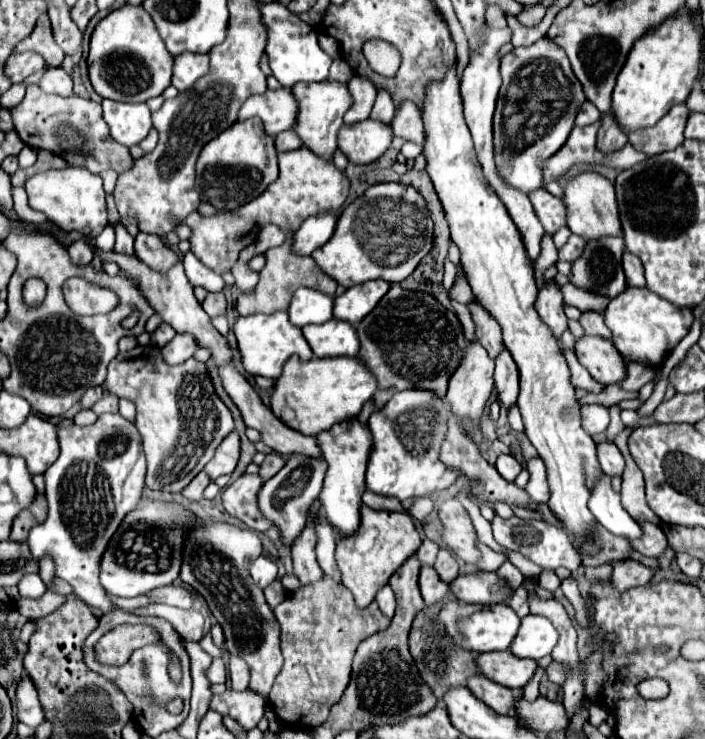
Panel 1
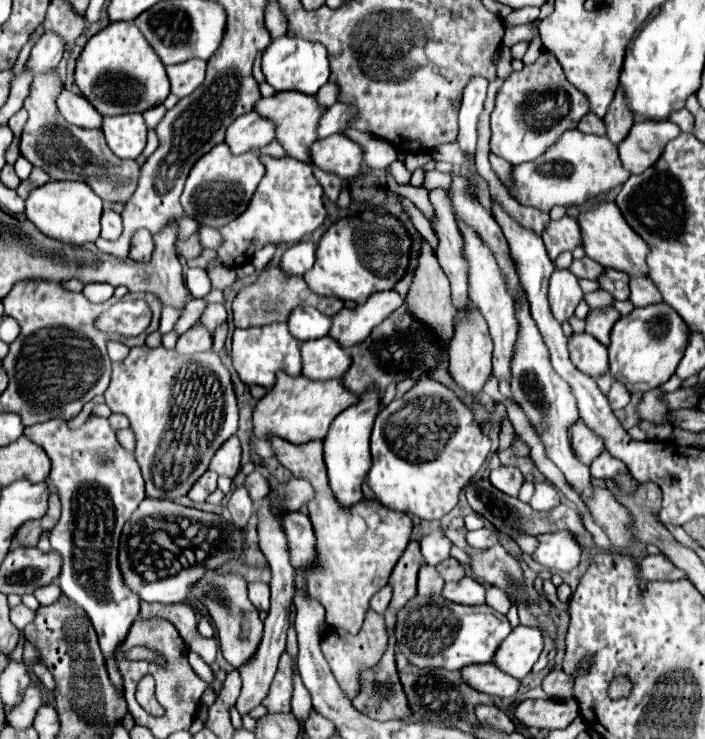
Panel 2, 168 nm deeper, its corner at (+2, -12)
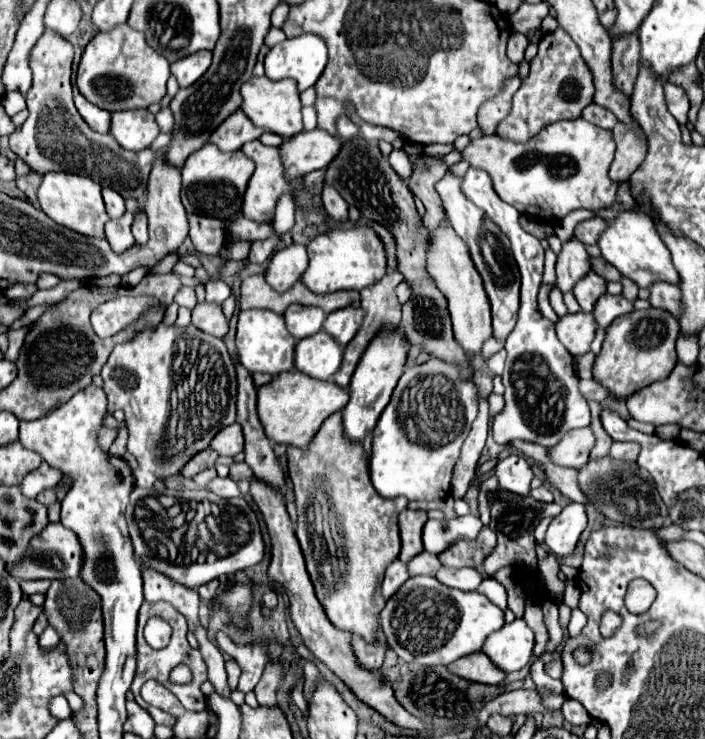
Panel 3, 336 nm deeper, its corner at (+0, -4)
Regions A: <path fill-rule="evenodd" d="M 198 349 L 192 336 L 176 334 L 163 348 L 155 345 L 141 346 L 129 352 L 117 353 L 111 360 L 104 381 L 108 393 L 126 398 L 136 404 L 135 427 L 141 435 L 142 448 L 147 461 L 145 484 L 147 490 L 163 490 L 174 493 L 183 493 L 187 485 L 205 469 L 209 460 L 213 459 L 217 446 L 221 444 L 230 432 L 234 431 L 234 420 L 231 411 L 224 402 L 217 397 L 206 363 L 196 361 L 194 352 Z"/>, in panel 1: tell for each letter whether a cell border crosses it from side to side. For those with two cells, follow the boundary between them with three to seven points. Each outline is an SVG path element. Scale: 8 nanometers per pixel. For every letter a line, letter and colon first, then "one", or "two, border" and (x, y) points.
A: two, border (160, 349), (160, 356), (169, 364), (181, 363), (192, 357)

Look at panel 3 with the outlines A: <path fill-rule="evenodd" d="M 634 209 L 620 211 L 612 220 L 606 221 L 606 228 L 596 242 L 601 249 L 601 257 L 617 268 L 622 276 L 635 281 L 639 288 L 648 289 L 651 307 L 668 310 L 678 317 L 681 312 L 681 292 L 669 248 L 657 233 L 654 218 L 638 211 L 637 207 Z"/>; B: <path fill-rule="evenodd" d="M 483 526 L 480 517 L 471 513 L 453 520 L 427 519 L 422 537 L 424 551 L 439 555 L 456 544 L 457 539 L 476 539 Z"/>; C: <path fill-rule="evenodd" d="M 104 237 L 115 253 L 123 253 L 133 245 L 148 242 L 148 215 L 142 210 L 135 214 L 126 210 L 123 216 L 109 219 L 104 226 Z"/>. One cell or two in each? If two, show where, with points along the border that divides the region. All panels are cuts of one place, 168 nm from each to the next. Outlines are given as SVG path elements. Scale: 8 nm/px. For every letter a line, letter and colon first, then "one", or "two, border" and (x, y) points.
A: two, border (677, 285), (669, 281), (658, 280), (654, 281), (648, 289)
B: one
C: two, border (136, 214), (131, 224), (134, 244)

